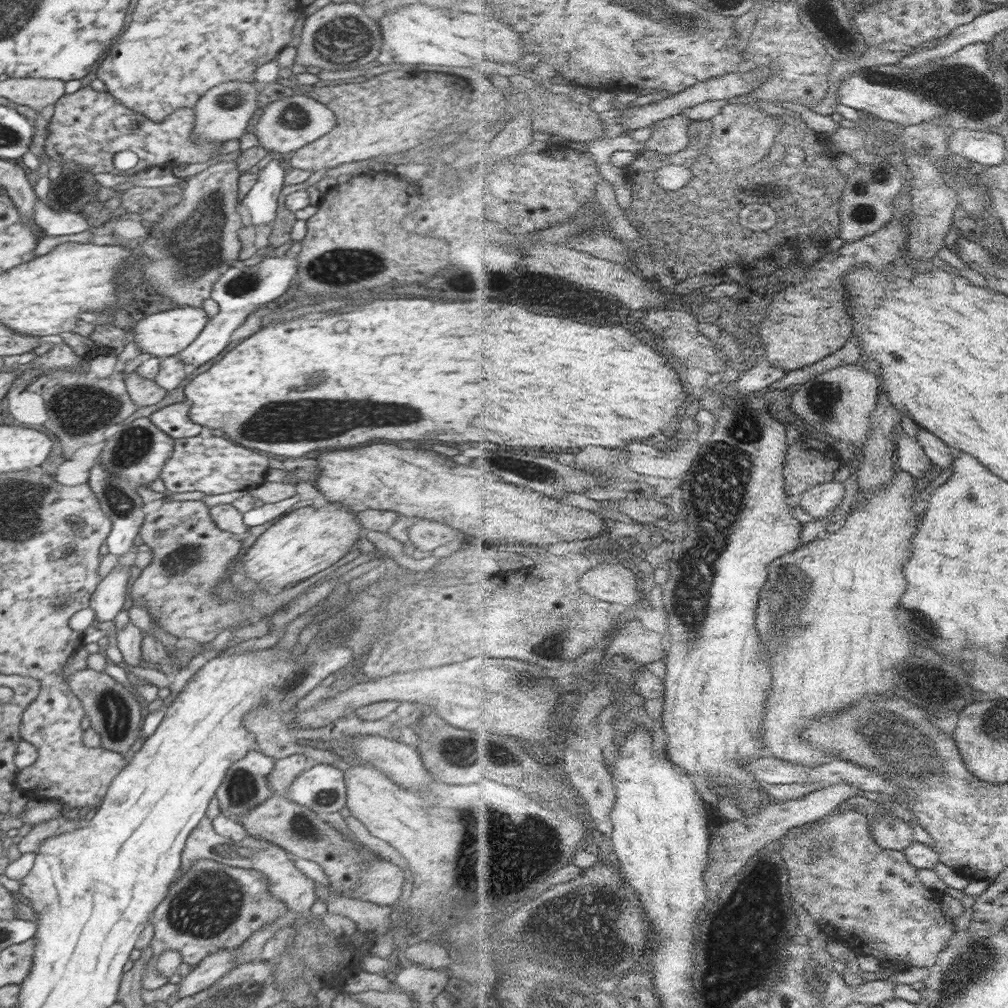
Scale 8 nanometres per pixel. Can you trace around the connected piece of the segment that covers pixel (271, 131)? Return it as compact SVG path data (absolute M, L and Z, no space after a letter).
M302 91L290 98L282 98L268 104L256 124L254 133L260 146L281 157L322 138L334 128L334 125L336 125L335 115L324 104L309 97L306 91Z

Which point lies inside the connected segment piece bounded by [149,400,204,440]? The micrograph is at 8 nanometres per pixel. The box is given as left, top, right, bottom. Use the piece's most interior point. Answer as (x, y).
(174, 420)

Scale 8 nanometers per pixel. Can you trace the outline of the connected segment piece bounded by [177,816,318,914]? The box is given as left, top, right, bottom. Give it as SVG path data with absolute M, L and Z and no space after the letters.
M204 816L186 839L181 852L182 868L177 874L178 878L184 876L184 872L201 858L215 860L220 864L224 864L227 869L231 868L232 864L235 864L238 868L256 869L269 874L270 883L276 886L275 889L272 889L272 894L284 901L290 910L299 912L299 914L308 912L312 904L318 899L314 881L306 877L294 866L294 857L281 846L276 846L266 840L252 839L251 837L235 842L226 836L218 834L213 829L212 820L208 819L207 816Z

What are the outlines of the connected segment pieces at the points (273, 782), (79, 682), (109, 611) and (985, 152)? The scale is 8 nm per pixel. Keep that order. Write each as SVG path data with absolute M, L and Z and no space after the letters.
M295 753L276 760L272 772L269 774L269 785L275 794L283 796L288 785L307 767L309 760L304 753Z
M90 669L74 672L74 675L66 681L70 690L80 699L85 715L91 718L91 727L100 734L101 747L120 753L124 758L129 759L133 756L134 752L130 753L129 750L139 738L140 724L142 724L140 703L135 699L134 694L105 672Z
M118 564L112 568L106 578L97 584L89 605L94 610L95 624L114 620L114 617L122 610L128 581L128 569L120 568Z
M961 128L961 129L966 129L966 144L950 144L950 140L952 140L952 135L949 135L949 137L944 136L943 141L946 144L946 146L948 146L952 155L957 156L959 154L960 156L963 156L968 160L972 160L973 162L978 163L980 166L984 166L984 165L986 165L987 167L1000 166L1001 162L1004 160L1005 157L1004 134L998 134L995 132L982 132L981 130L968 130L967 128Z

